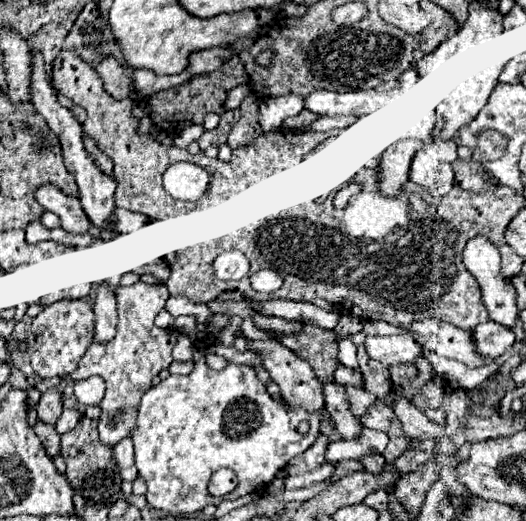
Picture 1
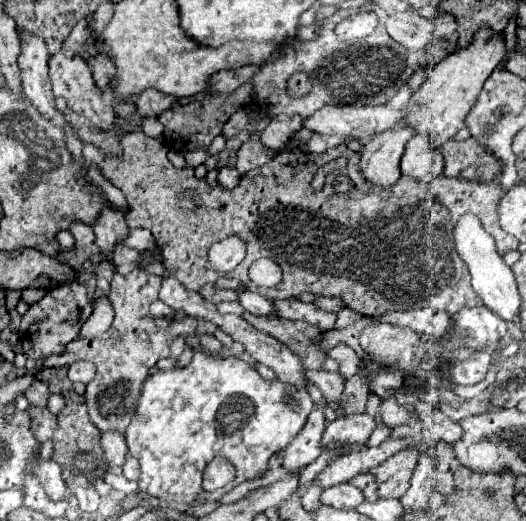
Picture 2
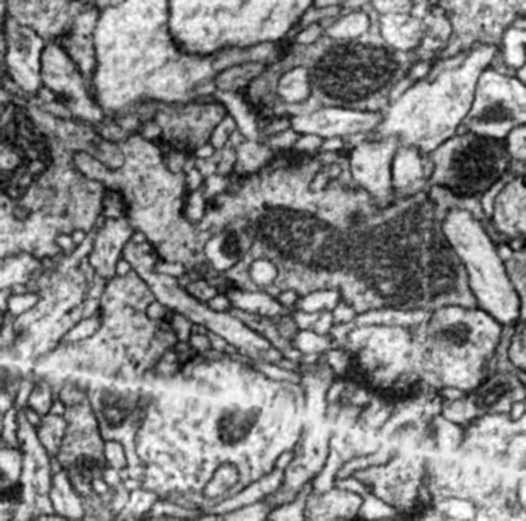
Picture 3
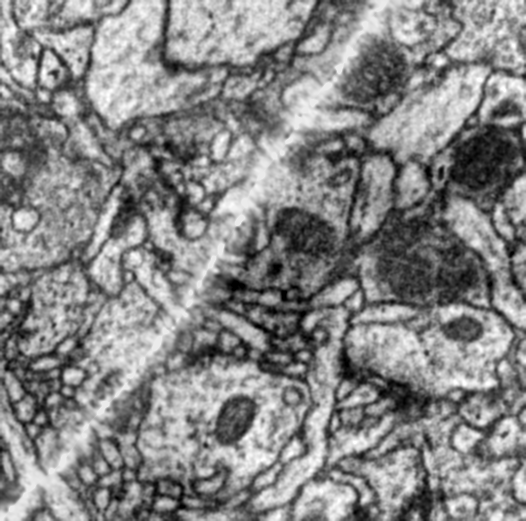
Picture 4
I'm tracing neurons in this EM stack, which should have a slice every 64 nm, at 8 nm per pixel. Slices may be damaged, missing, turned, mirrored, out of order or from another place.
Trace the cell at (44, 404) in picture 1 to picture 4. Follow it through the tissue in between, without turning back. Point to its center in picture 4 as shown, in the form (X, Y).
(25, 410)

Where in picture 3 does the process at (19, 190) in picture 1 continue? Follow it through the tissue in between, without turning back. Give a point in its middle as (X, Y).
(26, 158)

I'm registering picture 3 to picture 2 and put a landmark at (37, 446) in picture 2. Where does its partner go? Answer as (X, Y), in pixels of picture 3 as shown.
(43, 447)

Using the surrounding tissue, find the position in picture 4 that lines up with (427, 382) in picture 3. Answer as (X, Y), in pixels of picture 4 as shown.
(437, 378)

